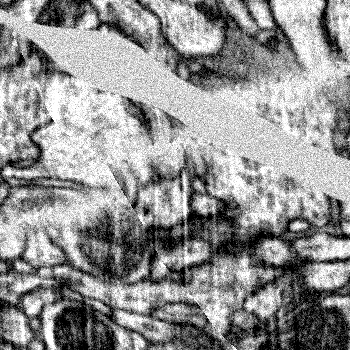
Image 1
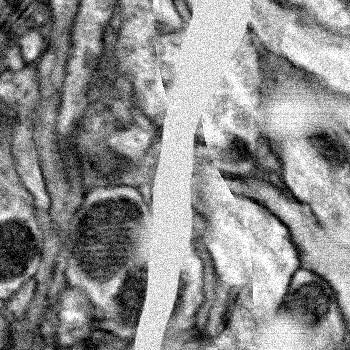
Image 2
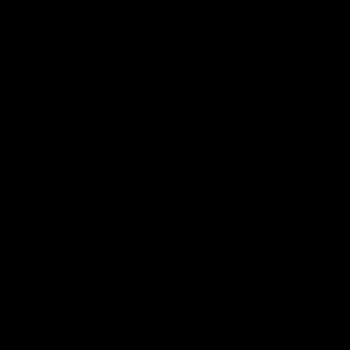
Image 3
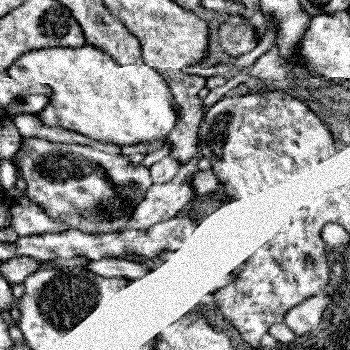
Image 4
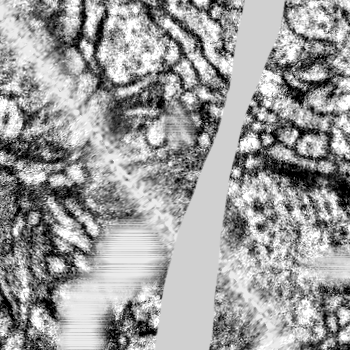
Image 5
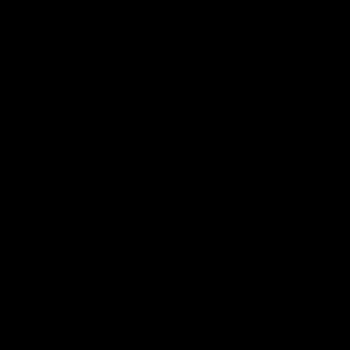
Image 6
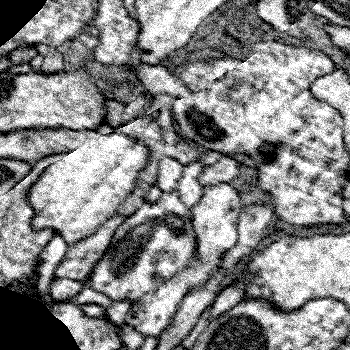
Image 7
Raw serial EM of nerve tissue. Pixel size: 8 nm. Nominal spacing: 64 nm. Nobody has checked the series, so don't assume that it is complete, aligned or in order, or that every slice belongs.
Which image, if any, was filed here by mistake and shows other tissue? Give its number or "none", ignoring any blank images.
5

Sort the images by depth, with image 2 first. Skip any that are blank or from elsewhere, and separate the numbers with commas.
2, 1, 4, 7

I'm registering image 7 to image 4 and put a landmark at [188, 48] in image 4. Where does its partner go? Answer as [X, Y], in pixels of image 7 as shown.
[94, 86]

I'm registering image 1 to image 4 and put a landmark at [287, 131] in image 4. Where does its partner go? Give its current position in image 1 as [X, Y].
[286, 112]

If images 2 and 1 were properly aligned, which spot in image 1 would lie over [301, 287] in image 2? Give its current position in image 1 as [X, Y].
[76, 23]

